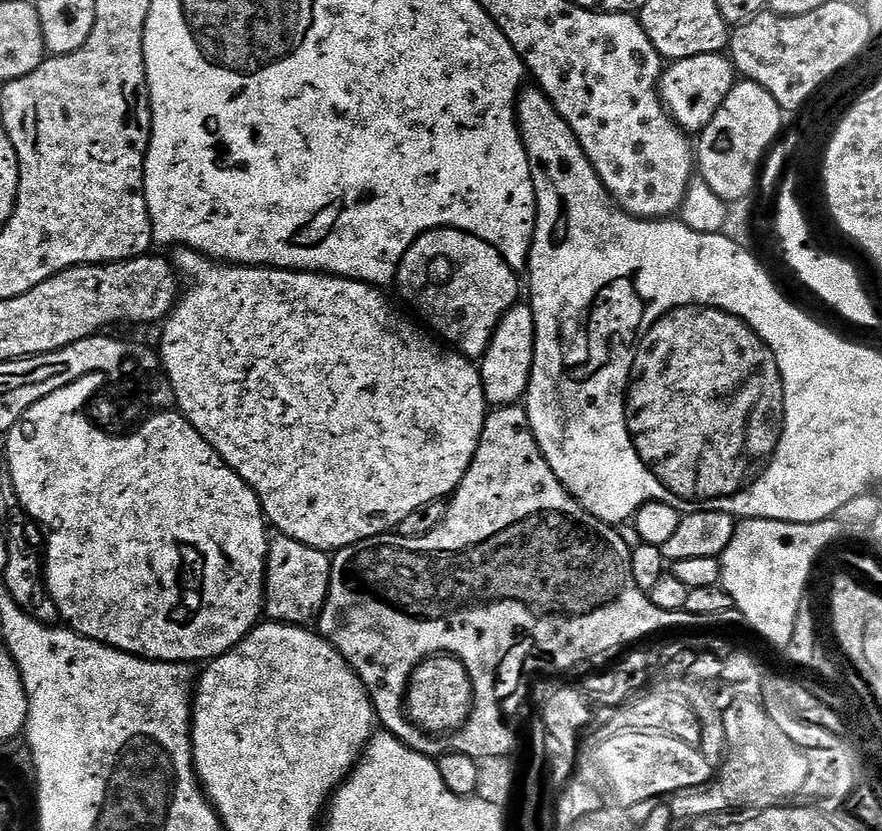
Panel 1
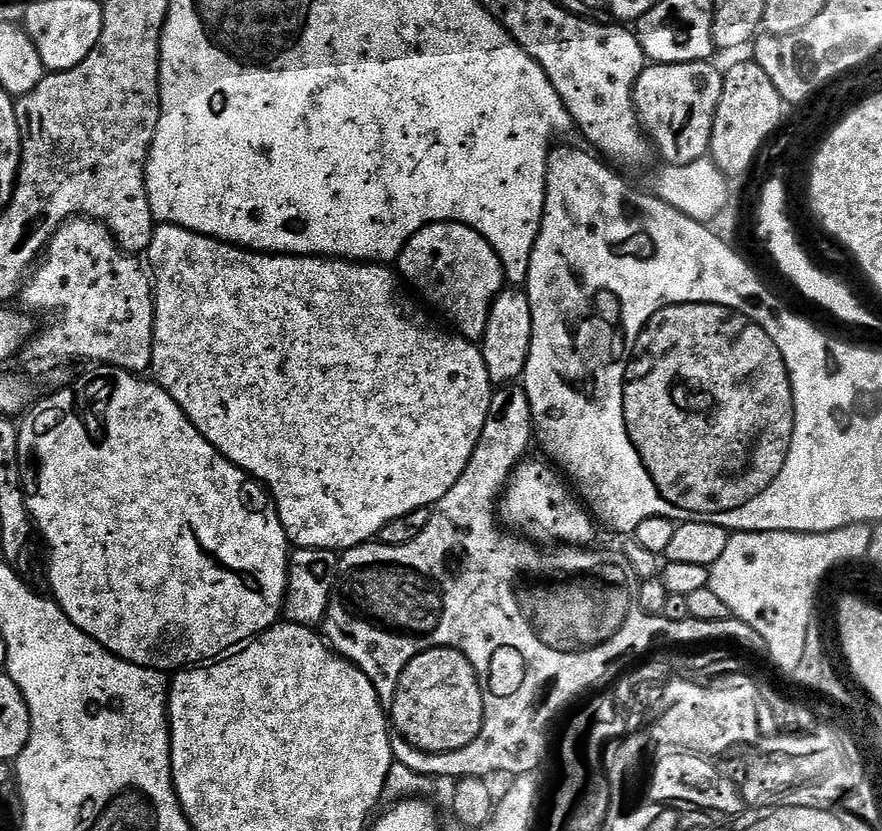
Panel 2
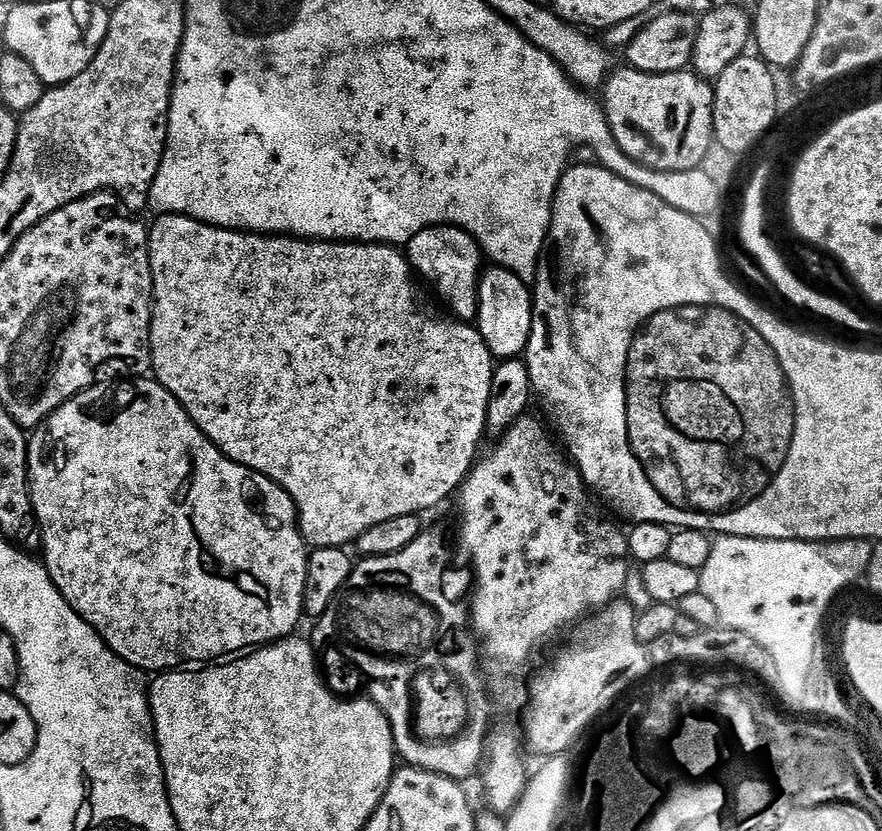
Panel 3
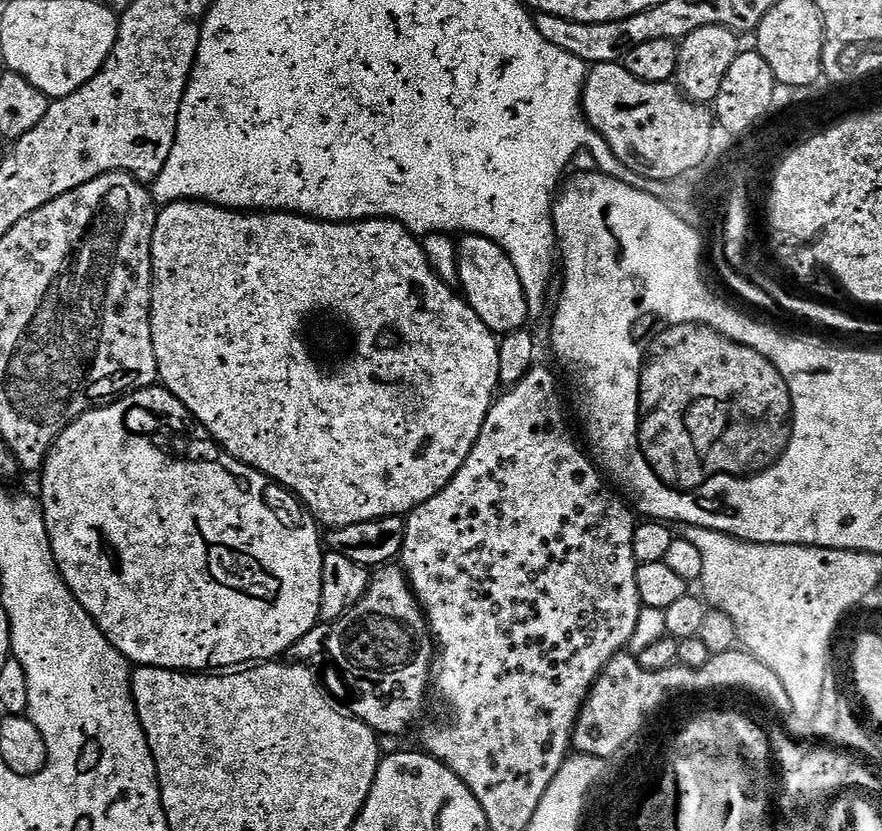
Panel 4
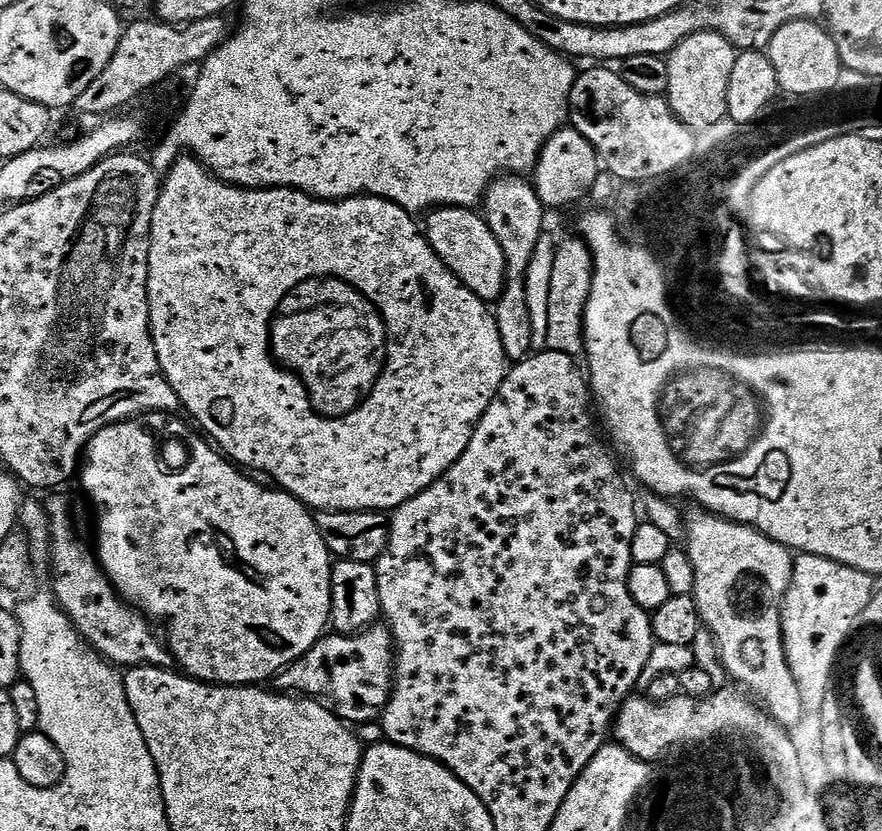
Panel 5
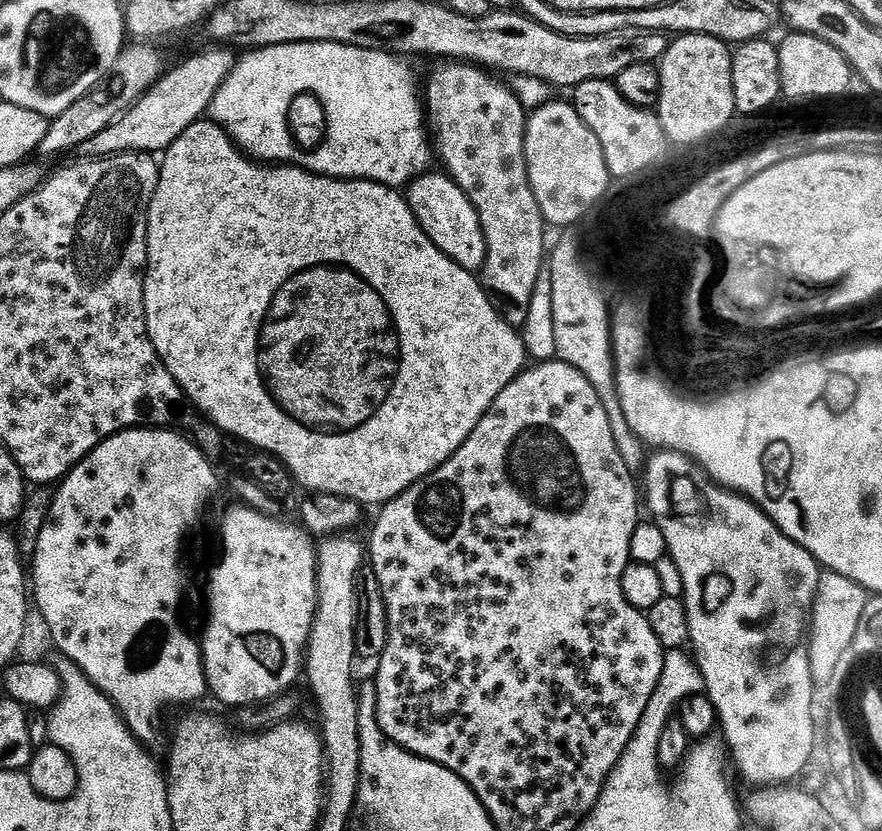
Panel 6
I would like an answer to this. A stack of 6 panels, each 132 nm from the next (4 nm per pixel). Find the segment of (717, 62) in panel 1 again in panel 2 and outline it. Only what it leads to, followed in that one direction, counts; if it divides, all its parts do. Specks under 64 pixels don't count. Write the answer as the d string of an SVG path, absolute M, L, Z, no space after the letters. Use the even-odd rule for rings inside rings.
M699 60L698 62L686 62L685 64L653 64L649 63L645 67L644 73L638 78L636 89L634 89L634 102L636 103L636 113L640 119L640 125L644 128L644 134L649 141L660 151L661 161L664 164L677 164L678 166L686 166L686 162L698 162L705 159L709 155L712 147L712 131L714 130L714 114L718 110L718 102L722 98L722 86L724 85L724 72L715 68L715 63L707 60Z

